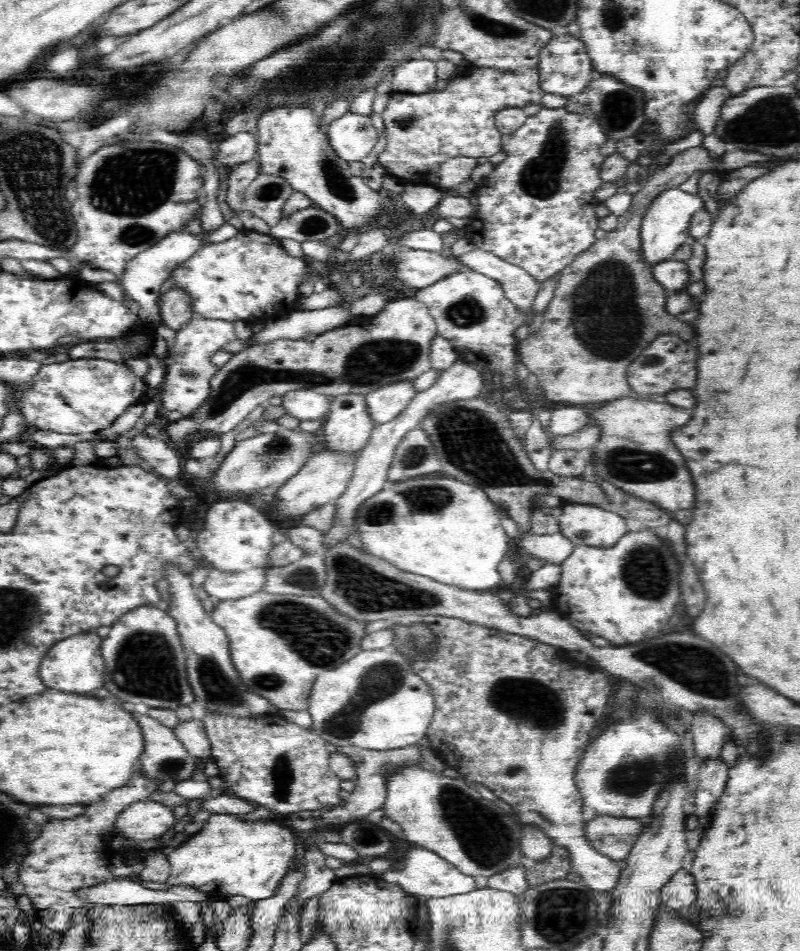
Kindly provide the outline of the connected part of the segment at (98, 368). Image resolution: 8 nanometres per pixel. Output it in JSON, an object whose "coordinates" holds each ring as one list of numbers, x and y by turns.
{"coordinates":[[123,353,123,359,118,361,112,361,112,359,76,359,68,360,68,362,58,362,58,364,41,365,40,370,36,376,32,377,32,384,19,396,19,413,24,417,27,426,36,426,39,430,54,430,54,432,60,432,60,434,82,434,82,433,98,433,106,428,109,428,111,424,122,416,124,412,128,410,133,404,140,404,140,399,147,392,148,386,142,379,136,376,136,373,128,366,127,361,131,360,127,353]]}

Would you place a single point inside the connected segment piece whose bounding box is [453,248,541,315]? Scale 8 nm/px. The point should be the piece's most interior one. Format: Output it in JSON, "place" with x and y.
{"place":[520,287]}

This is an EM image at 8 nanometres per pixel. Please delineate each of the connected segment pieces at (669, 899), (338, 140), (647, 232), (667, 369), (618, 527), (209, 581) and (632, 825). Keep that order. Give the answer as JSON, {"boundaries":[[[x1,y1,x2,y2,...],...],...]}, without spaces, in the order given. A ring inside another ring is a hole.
{"boundaries":[[[680,869,661,890,661,903,668,908,681,910,697,900,697,888,690,872]],[[350,111,329,122,326,135,333,151,348,163,369,156,379,138,370,115]],[[668,188,656,196,648,207,640,228,642,255,648,265,654,266,661,260,673,258,676,249,686,244,686,240,690,236,689,228,692,218,702,208,704,208,704,201,698,193,684,192,680,188]],[[662,334,658,336,640,356,628,366,626,379,628,386,643,398,651,398,680,389,691,389,696,382,698,356,697,344,693,341,682,340,675,334]],[[565,503,558,524,576,547,611,547,629,531,623,516,591,504]],[[266,566,244,572,222,572,210,568,201,588,217,602,236,600,260,591,266,578,265,572]],[[597,814,585,822,584,835,596,851,620,864,624,863,638,840,645,822]]]}

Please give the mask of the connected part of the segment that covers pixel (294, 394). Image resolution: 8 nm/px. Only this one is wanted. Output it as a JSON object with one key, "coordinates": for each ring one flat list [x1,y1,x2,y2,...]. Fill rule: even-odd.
{"coordinates":[[312,389,293,390,282,397,285,411,302,421,324,418,329,411,330,403,325,394]]}

